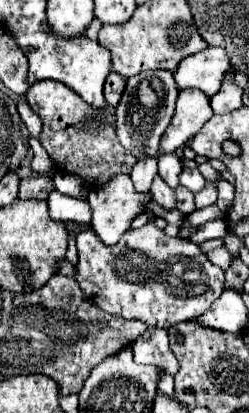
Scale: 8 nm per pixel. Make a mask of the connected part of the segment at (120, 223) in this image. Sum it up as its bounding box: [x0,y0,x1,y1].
[88,176,152,246]

